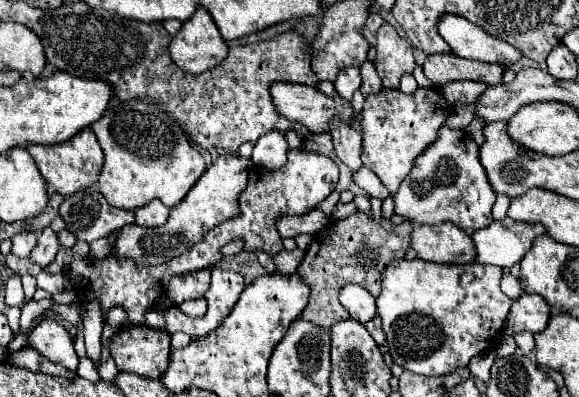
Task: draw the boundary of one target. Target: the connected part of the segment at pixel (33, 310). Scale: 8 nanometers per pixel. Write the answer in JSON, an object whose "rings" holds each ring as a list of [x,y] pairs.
{"rings":[[[50,299],[30,301],[28,305],[24,305],[24,307],[22,307],[22,317],[20,317],[20,333],[24,333],[24,331],[30,327],[30,323],[32,323],[42,311],[46,311],[50,305],[52,305]]]}

